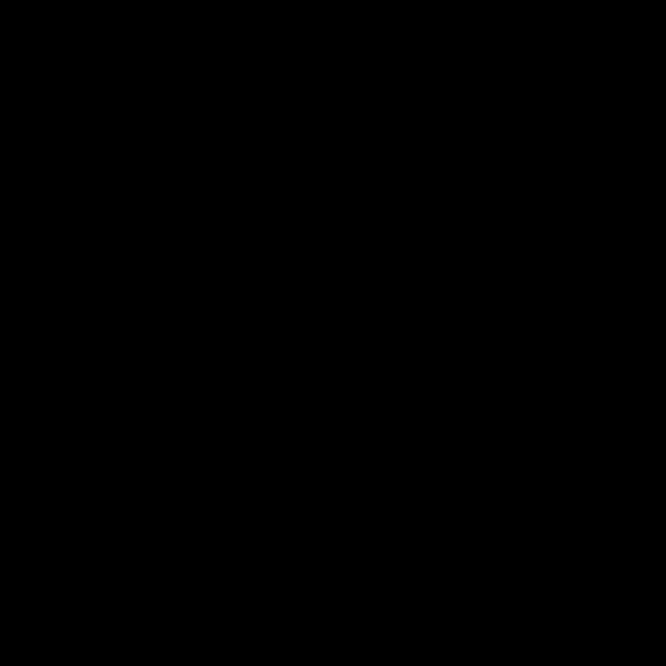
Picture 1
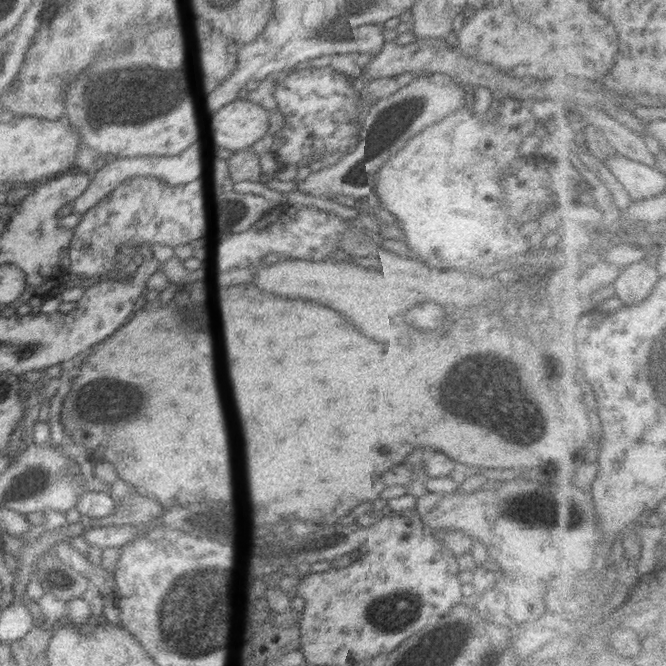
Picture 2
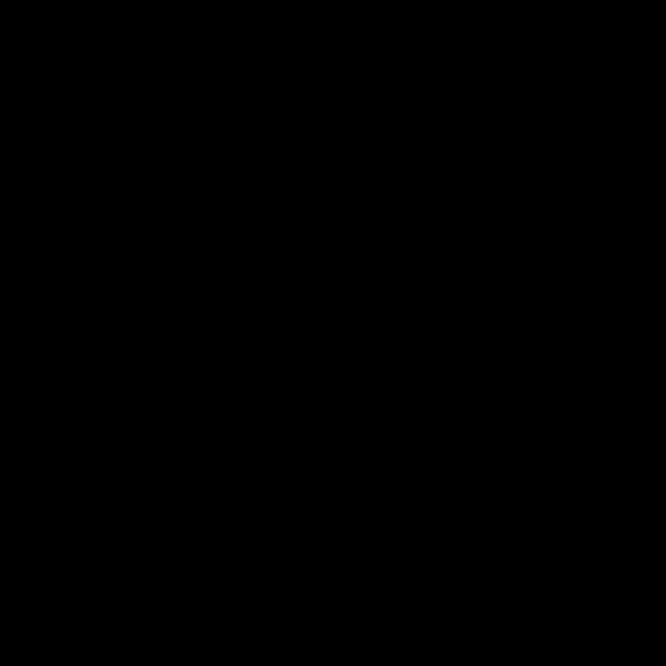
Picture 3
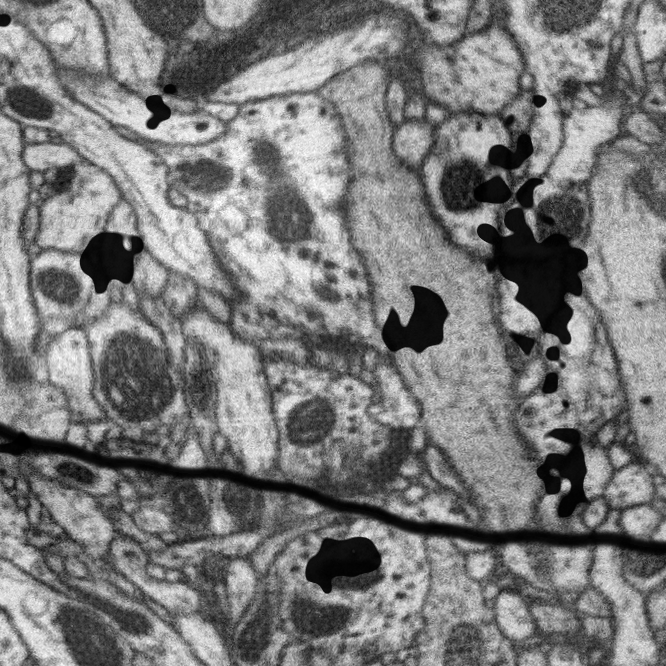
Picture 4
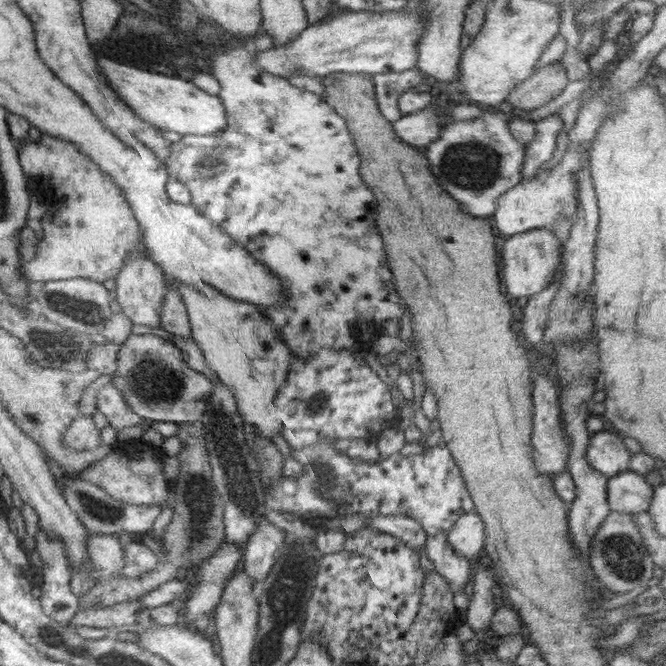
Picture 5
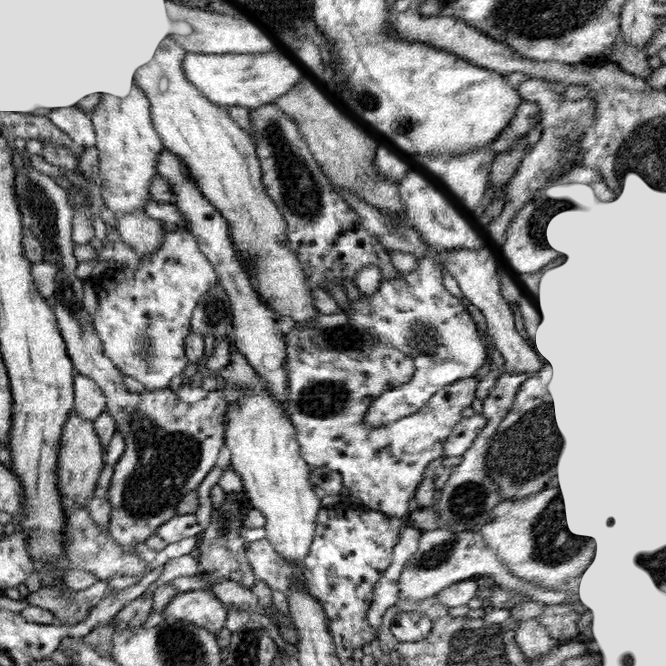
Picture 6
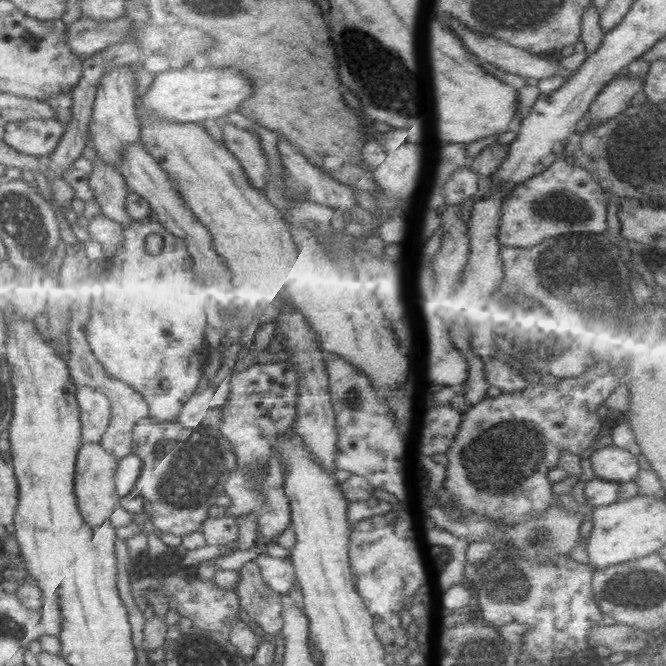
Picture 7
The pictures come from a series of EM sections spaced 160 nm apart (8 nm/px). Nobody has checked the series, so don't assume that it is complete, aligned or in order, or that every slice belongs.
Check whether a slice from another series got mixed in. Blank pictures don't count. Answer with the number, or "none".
2

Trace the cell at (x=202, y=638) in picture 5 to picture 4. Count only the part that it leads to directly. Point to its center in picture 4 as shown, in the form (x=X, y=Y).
(x=207, y=641)

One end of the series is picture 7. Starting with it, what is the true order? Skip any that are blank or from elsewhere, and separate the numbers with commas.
7, 6, 4, 5

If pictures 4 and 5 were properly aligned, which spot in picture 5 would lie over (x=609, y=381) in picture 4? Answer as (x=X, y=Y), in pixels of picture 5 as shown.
(x=584, y=358)

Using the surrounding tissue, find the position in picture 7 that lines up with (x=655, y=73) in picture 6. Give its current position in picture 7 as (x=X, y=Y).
(x=629, y=72)

